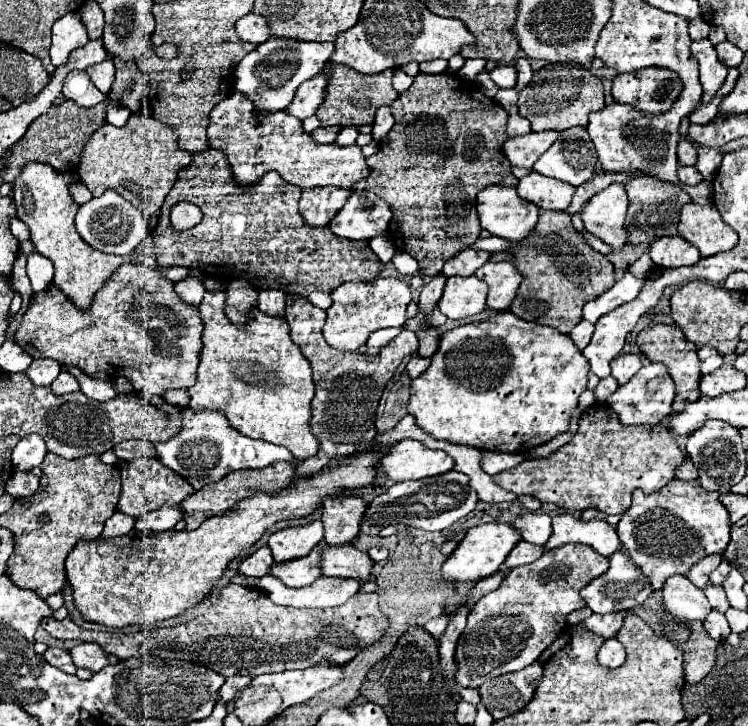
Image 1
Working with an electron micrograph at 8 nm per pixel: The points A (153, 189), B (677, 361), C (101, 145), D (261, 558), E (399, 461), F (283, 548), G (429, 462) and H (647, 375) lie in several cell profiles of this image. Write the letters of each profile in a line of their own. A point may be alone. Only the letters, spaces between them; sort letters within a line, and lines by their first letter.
A C
B
D
E G
F
H

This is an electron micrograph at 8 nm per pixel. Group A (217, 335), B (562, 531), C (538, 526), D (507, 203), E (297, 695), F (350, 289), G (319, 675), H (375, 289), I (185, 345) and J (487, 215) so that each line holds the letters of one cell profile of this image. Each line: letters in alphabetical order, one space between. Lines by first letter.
A
B
C
D J
E G
F H
I

